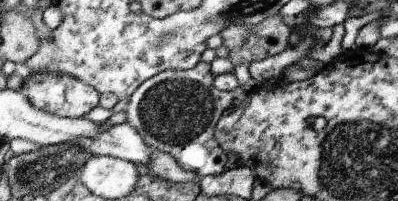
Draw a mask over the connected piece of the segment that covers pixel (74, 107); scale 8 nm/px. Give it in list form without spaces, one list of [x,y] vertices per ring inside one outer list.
[[[44,72],[44,74],[31,74],[24,81],[20,92],[25,95],[34,108],[46,110],[50,114],[60,117],[83,117],[90,110],[99,106],[99,93],[68,74],[58,74],[58,72]]]

